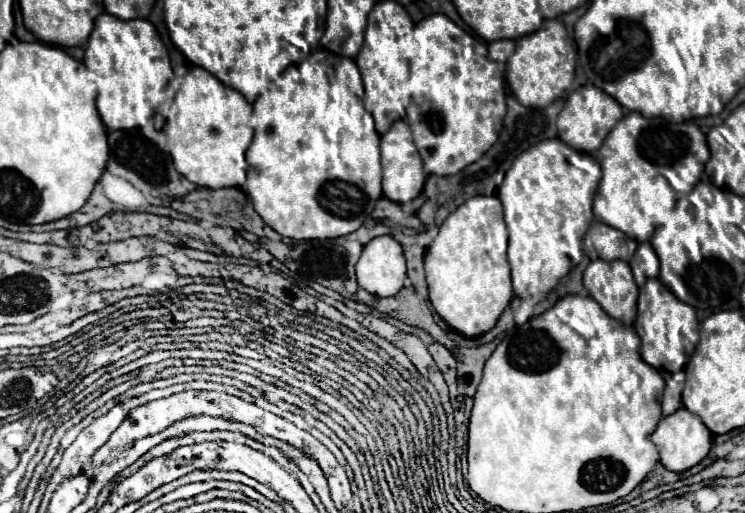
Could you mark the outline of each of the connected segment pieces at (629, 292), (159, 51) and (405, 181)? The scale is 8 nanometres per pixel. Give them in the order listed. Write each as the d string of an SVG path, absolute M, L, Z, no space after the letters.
M594 260L584 270L584 288L604 308L606 314L632 326L636 318L638 286L624 260Z
M102 12L94 20L84 66L100 76L96 108L108 130L132 130L150 120L172 78L172 64L166 46L148 20L120 20Z
M404 120L394 122L394 126L386 134L382 134L380 150L382 150L382 170L384 170L384 176L382 176L384 196L400 204L414 200L422 192L422 186L426 182L426 172L422 166L422 158L412 142L412 132Z

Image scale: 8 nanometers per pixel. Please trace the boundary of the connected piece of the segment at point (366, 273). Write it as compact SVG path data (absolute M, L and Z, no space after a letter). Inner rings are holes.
M378 236L364 246L356 264L358 286L374 296L394 296L406 278L406 260L396 238Z

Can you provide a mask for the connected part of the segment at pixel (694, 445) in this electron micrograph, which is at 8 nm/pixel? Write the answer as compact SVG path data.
M686 408L676 410L670 416L664 416L656 428L656 432L652 434L652 442L656 444L658 452L660 452L660 462L672 470L672 472L684 472L692 466L696 466L702 458L706 458L706 454L710 452L712 446L712 432L706 430L706 426L702 424L702 420L696 414L690 414Z

